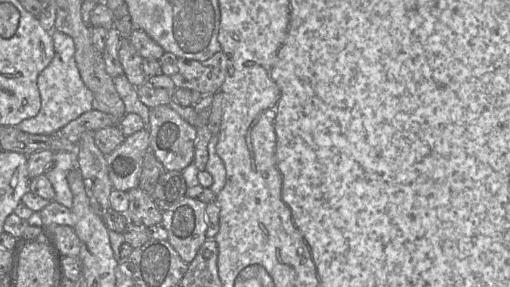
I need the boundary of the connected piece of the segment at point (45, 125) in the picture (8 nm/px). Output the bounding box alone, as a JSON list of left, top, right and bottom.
[16,30,93,135]

